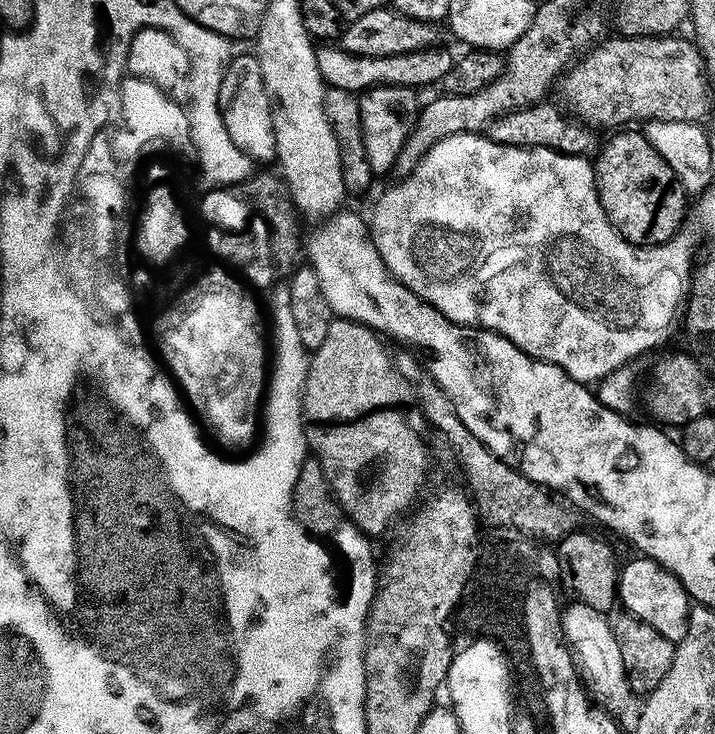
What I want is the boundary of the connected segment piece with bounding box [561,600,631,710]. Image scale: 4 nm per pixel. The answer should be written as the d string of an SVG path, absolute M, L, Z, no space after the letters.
M577 600L563 609L561 620L564 637L576 657L577 668L585 688L597 704L616 710L619 704L627 702L631 688L626 678L622 652L618 647L616 635L613 634L612 624L605 621L607 619L603 613Z

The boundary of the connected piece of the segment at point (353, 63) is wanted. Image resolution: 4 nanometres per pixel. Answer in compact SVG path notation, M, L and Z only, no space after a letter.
M320 46L316 49L316 57L318 70L329 88L341 88L357 94L377 88L380 84L421 90L420 88L426 87L427 84L439 85L454 62L454 56L440 47L433 46L393 56L352 56L339 46Z

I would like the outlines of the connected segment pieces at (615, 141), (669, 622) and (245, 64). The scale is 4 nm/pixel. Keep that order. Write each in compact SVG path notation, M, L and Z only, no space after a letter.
M616 130L594 156L596 189L602 210L623 240L637 246L665 244L681 231L686 193L674 170L654 150L643 131Z
M637 558L627 565L626 563L620 570L620 586L618 589L618 600L622 605L623 611L629 616L636 616L642 622L646 622L650 626L654 626L654 630L658 630L658 634L662 634L662 638L670 638L673 642L678 642L686 634L686 626L688 625L688 613L690 611L690 597L682 586L682 582L678 577L668 572L658 563L658 561L649 560L647 558Z
M233 55L228 67L224 69L222 86L218 94L218 106L222 114L222 122L226 126L226 134L248 155L249 160L276 160L276 139L272 129L272 104L268 101L266 86L262 82L262 70L255 55Z

